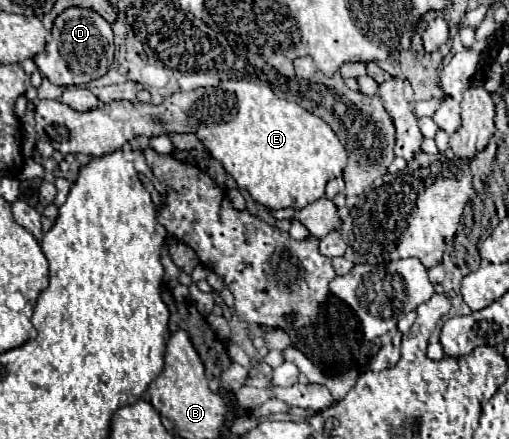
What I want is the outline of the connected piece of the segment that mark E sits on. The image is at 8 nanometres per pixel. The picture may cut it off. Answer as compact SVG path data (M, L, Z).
M227 80L227 88L197 88L191 92L181 92L169 96L163 104L131 104L117 100L105 106L99 106L89 112L77 112L59 100L41 100L35 108L37 134L61 154L89 154L103 156L121 149L126 142L138 136L159 136L171 132L195 132L203 146L211 152L215 160L223 164L227 174L235 178L239 188L245 188L255 202L279 210L279 208L303 208L325 194L325 184L331 178L337 178L347 164L347 150L331 130L331 126L307 112L295 102L281 100L273 94L269 86L261 86L249 80Z

